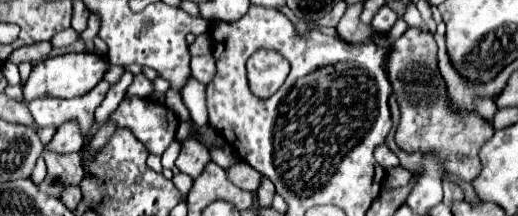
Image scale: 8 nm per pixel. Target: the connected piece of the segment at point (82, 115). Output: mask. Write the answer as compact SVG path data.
M102 80L96 88L92 88L86 96L70 98L70 100L50 100L50 98L38 98L28 102L28 108L34 116L34 122L38 126L60 126L66 120L78 120L82 134L90 128L94 120L94 110L100 106L108 92L110 84Z

